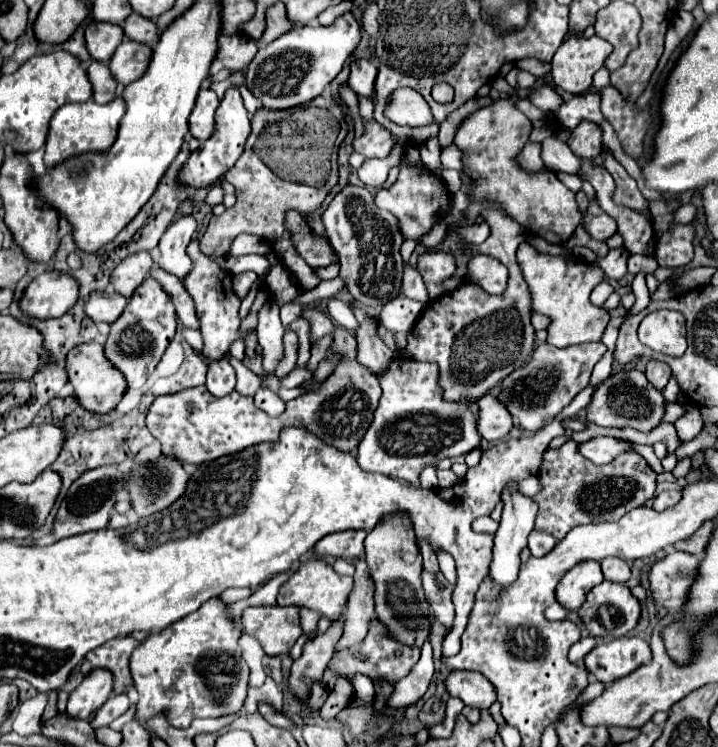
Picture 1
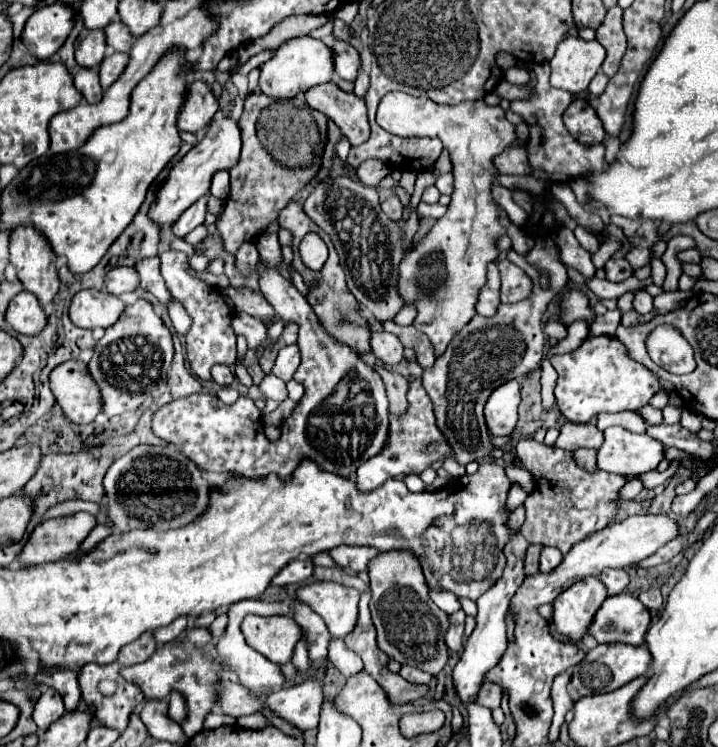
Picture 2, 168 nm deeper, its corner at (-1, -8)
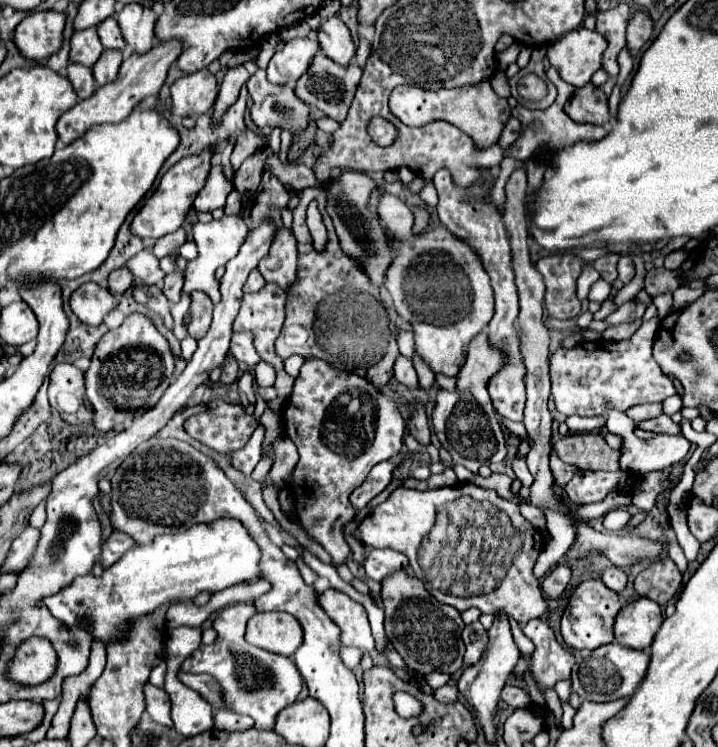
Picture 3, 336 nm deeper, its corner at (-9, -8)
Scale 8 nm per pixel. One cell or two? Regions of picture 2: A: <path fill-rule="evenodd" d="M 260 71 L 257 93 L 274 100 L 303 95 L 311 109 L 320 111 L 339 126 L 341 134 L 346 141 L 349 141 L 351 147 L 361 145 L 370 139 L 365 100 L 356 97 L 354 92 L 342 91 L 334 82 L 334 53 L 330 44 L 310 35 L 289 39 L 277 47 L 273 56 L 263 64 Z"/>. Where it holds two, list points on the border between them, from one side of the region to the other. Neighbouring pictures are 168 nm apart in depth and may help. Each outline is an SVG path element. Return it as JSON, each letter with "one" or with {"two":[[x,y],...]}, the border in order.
{"A":{"two":[[333,82],[327,81],[311,86],[303,95]]}}

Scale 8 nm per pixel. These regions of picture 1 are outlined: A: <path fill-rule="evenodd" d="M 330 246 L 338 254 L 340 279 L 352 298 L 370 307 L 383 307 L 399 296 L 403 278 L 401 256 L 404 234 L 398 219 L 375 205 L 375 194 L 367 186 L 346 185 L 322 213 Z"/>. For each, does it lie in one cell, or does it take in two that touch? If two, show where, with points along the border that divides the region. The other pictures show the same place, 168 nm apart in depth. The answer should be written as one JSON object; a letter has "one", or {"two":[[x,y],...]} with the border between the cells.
{"A":"one"}

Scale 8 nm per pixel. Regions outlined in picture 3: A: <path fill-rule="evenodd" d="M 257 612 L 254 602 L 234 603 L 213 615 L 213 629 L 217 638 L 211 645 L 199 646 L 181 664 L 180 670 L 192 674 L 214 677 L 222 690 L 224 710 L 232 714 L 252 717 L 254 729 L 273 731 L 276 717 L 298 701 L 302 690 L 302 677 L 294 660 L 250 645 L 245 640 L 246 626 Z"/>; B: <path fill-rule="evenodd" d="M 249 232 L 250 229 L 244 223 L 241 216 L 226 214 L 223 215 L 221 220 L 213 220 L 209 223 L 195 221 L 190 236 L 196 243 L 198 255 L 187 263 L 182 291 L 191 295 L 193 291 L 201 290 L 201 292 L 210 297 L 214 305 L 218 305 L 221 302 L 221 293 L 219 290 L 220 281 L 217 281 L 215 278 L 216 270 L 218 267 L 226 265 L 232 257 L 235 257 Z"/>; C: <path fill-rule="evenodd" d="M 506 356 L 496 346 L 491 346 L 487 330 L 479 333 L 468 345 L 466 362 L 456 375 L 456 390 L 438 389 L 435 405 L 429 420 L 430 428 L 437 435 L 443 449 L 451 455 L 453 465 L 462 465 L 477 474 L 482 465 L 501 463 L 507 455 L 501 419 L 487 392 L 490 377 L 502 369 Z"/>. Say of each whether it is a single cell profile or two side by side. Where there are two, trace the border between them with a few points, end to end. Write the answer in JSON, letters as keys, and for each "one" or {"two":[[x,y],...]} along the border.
{"A":"one","B":"one","C":"one"}

